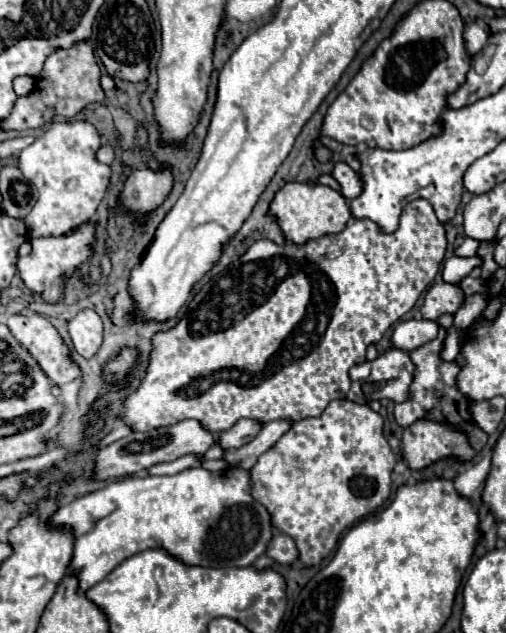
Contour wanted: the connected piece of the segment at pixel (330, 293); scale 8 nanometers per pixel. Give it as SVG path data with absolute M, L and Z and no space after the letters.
M414 199L412 203L404 207L404 213L400 217L400 227L390 235L380 233L370 219L352 219L344 227L344 231L336 235L320 237L316 241L308 241L306 245L286 243L280 247L266 239L256 241L238 261L230 263L222 273L214 275L212 281L206 283L194 295L194 299L188 305L188 311L172 329L158 331L152 337L152 351L150 351L150 363L146 367L146 373L140 385L132 393L128 393L128 397L124 399L124 411L122 411L124 425L128 425L132 431L152 431L158 427L174 425L176 421L196 419L200 421L200 425L204 425L204 429L212 429L212 433L222 433L240 419L254 419L266 425L268 421L278 421L278 419L300 421L306 417L320 417L320 413L328 407L330 401L346 397L346 393L350 391L348 371L352 365L360 365L366 361L368 345L378 343L388 331L388 327L392 327L398 319L402 319L402 315L406 315L414 307L422 291L426 291L426 287L434 281L436 273L440 271L444 253L446 253L444 225L436 219L432 205L424 199Z

